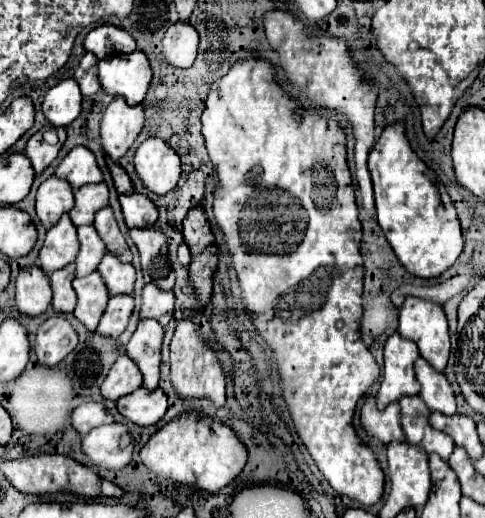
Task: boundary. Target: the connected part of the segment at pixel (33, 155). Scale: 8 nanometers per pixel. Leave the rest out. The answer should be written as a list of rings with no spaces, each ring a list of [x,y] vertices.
[[[56,128],[58,130],[58,144],[50,146],[44,142],[42,134],[44,130],[38,130],[30,140],[28,140],[28,146],[26,146],[26,156],[32,160],[32,166],[36,170],[36,174],[40,174],[60,152],[62,144],[64,144],[64,128]]]

